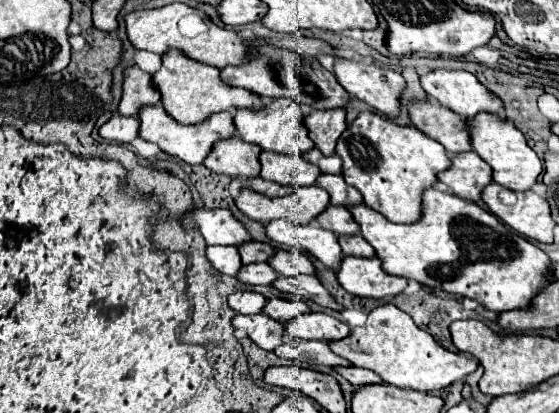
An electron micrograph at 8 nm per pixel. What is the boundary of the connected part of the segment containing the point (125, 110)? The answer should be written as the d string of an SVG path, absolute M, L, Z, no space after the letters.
M128 66L124 70L122 100L118 104L118 114L138 116L142 106L158 104L158 102L160 102L160 92L152 86L150 74L146 74L138 66Z

